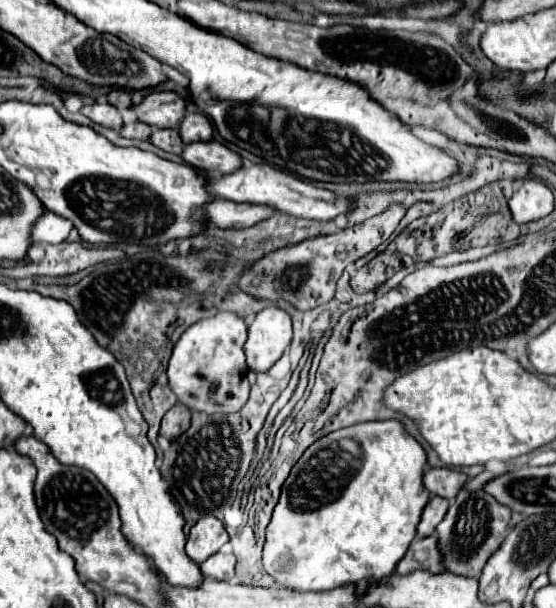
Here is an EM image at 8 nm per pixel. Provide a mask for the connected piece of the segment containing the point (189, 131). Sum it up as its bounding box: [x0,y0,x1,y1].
[179,114,213,144]

